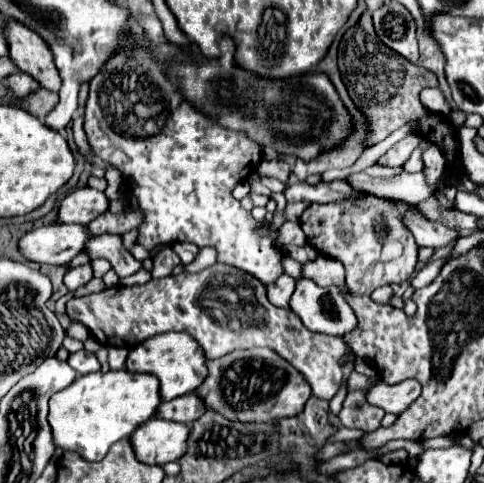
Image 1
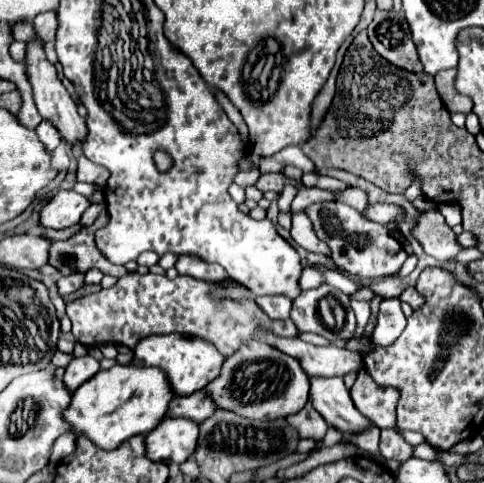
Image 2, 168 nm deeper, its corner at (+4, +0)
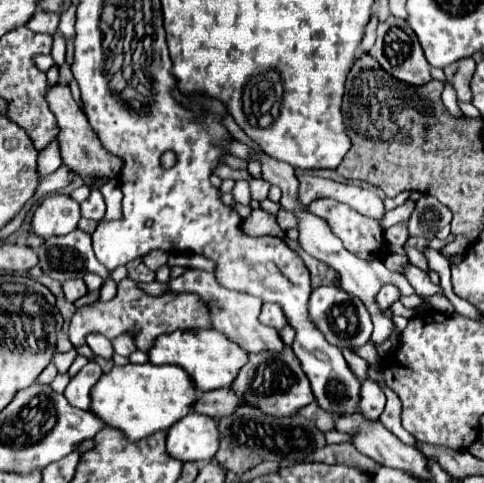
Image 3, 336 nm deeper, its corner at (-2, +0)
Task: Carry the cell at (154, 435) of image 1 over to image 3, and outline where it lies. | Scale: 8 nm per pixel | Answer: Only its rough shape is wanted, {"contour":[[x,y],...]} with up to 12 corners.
{"contour":[[190,412],[170,428],[166,448],[182,462],[210,462],[218,422]]}

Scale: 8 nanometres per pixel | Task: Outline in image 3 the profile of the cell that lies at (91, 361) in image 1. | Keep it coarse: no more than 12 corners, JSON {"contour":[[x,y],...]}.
{"contour":[[88,362],[66,386],[64,396],[90,410],[90,390],[102,370]]}

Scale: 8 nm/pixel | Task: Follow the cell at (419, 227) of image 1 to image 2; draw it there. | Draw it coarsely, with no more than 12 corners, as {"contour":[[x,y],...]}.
{"contour":[[368,202],[362,216],[398,230],[404,208]]}

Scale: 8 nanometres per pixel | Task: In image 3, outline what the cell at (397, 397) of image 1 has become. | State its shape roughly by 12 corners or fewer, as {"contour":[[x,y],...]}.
{"contour":[[372,380],[362,382],[360,412],[378,420],[386,396]]}

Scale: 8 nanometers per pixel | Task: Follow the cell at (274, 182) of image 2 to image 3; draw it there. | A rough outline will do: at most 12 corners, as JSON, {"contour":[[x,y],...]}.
{"contour":[[250,180],[252,200],[260,202],[268,196],[266,180]]}

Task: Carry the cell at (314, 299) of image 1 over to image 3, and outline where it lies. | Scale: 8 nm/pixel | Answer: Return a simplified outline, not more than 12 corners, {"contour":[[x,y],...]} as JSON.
{"contour":[[336,286],[312,290],[310,318],[338,348],[364,346],[372,320]]}

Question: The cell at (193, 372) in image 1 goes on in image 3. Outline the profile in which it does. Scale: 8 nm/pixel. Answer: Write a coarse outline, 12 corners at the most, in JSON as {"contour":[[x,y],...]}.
{"contour":[[210,328],[162,334],[152,364],[176,364],[200,392],[230,386],[246,350]]}

